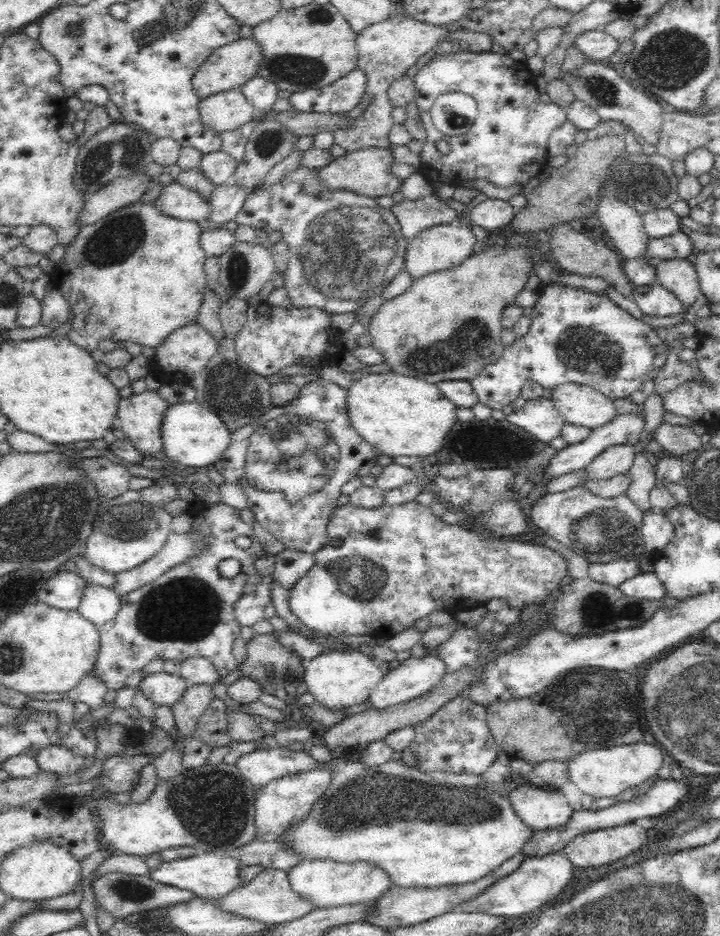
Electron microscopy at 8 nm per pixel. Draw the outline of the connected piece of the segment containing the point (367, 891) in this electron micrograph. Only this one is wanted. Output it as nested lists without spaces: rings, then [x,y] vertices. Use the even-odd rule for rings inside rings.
[[[302,860],[287,870],[292,890],[316,909],[375,902],[393,884],[390,877],[371,862],[338,862],[337,860]]]

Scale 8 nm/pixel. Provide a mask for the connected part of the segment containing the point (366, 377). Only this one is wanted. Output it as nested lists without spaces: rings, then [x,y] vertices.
[[[363,372],[362,377],[355,380],[347,390],[345,408],[352,429],[368,444],[384,454],[385,458],[434,454],[442,448],[445,436],[449,434],[450,428],[454,428],[454,422],[458,422],[455,414],[457,406],[450,402],[434,383],[392,372]]]

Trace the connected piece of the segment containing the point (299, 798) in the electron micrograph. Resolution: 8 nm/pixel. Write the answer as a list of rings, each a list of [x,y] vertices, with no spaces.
[[[318,766],[316,770],[306,770],[302,774],[286,775],[259,788],[255,802],[256,839],[278,840],[290,827],[297,825],[311,809],[317,798],[325,794],[331,783],[333,772]]]

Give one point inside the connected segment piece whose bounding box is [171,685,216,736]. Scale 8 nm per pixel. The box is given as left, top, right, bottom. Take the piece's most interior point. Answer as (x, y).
(196, 699)

